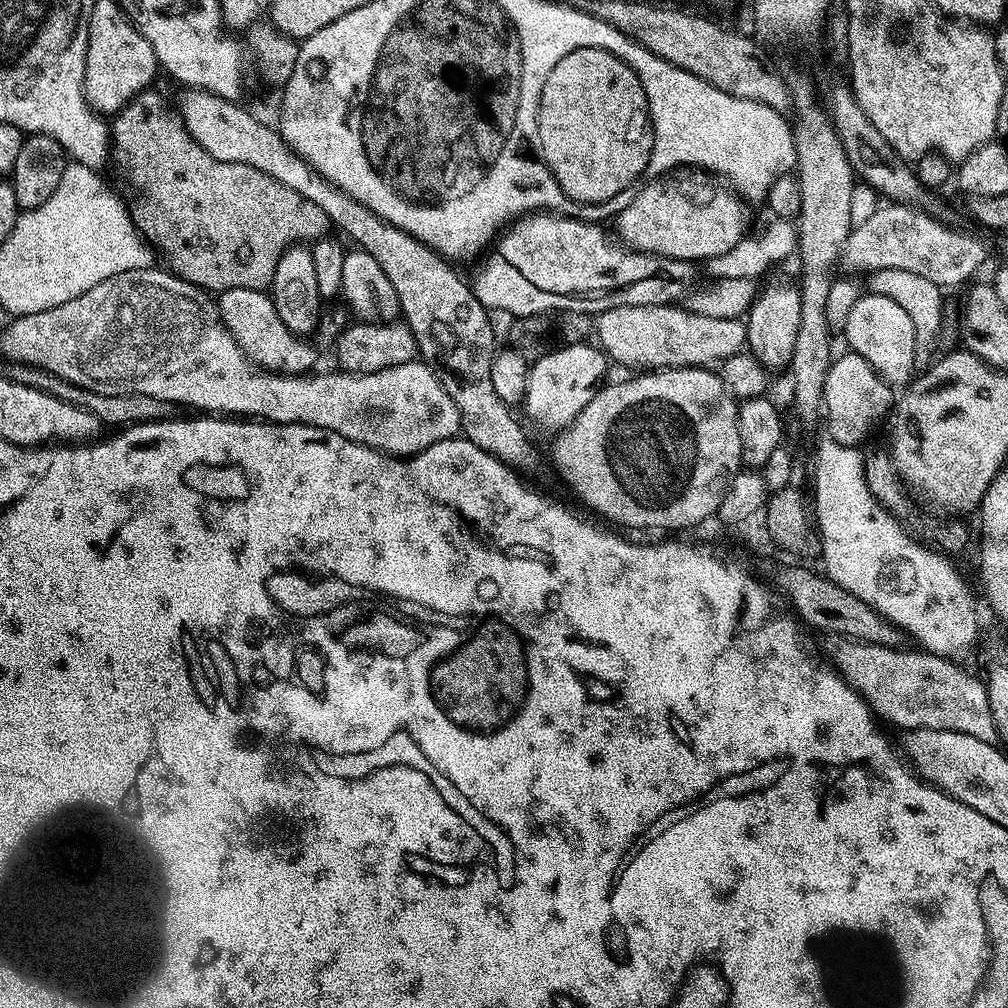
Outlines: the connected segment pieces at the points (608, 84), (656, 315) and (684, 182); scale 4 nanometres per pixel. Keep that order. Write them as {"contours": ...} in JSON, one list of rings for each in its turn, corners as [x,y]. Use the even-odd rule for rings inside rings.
{"contours":[[[[579,48],[572,51],[566,58],[562,58],[557,66],[554,66],[554,70],[550,72],[541,85],[540,106],[537,109],[536,138],[538,138],[540,144],[540,158],[554,174],[555,180],[567,197],[585,206],[606,204],[606,201],[616,197],[630,187],[634,180],[638,179],[644,170],[646,172],[651,165],[653,150],[651,117],[648,115],[648,99],[645,96],[645,90],[642,89],[642,84],[638,80],[638,76],[630,70],[628,64],[625,64],[616,55],[612,55],[608,51],[598,50],[597,48]]],[[[659,304],[658,306],[622,306],[599,313],[594,320],[594,336],[599,347],[606,353],[609,361],[629,364],[640,370],[663,370],[666,368],[695,368],[712,366],[730,358],[745,347],[748,335],[744,329],[745,321],[737,318],[710,318],[703,311],[689,310],[684,306]]],[[[689,166],[661,175],[653,184],[646,185],[621,210],[619,235],[637,252],[650,252],[653,256],[670,260],[707,262],[714,256],[725,256],[740,247],[748,228],[748,212],[744,207],[745,201],[727,183],[721,182],[713,173]]]]}

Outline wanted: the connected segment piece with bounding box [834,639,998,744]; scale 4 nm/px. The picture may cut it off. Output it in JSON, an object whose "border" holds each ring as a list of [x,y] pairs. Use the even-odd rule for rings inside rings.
{"border":[[[845,639],[844,644],[840,644],[836,648],[836,660],[834,659],[835,667],[839,670],[840,674],[864,697],[865,702],[868,703],[869,708],[877,717],[890,720],[892,723],[897,724],[900,728],[912,728],[911,730],[919,730],[921,728],[929,728],[930,730],[948,730],[950,732],[957,732],[958,734],[970,734],[970,738],[976,738],[986,744],[991,744],[998,736],[998,729],[996,726],[996,719],[992,716],[990,710],[990,698],[988,697],[988,686],[983,679],[980,680],[976,676],[971,676],[968,670],[965,670],[961,665],[952,664],[946,661],[945,664],[940,664],[942,660],[939,656],[936,660],[928,660],[928,651],[924,650],[921,656],[903,656],[901,648],[887,648],[886,646],[874,646],[870,642],[862,642],[861,640]]]}

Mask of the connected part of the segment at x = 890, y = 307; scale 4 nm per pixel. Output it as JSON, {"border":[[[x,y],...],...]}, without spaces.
{"border":[[[871,294],[861,295],[844,324],[843,335],[848,336],[848,348],[857,352],[888,384],[899,386],[912,376],[912,367],[918,359],[914,323],[909,314],[893,298]]]}

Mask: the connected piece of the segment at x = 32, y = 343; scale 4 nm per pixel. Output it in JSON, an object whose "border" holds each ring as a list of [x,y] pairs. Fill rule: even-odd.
{"border":[[[146,267],[123,272],[62,306],[13,319],[8,330],[11,352],[18,361],[32,368],[41,368],[76,388],[85,388],[92,396],[145,396],[161,400],[166,406],[185,404],[192,408],[188,410],[199,410],[204,414],[224,413],[236,418],[259,418],[274,424],[305,424],[325,428],[342,434],[342,438],[350,438],[350,442],[387,452],[389,456],[412,456],[426,450],[426,446],[434,442],[461,435],[460,410],[454,398],[446,394],[435,367],[414,359],[408,364],[390,366],[370,374],[343,370],[317,371],[315,374],[270,372],[267,368],[261,368],[251,356],[245,355],[232,331],[224,325],[217,301],[209,293],[171,271],[152,271],[151,267]],[[152,284],[160,284],[160,296],[172,296],[172,344],[120,344],[120,340],[124,340],[124,324],[132,324],[132,320],[140,324],[140,312],[144,312],[144,320],[148,320],[149,303],[153,301],[152,296],[156,296],[156,292],[152,292]],[[120,296],[136,296],[136,302],[118,303],[115,316],[120,316],[124,324],[116,328],[116,344],[112,344],[106,302],[113,302],[114,298]]]}

